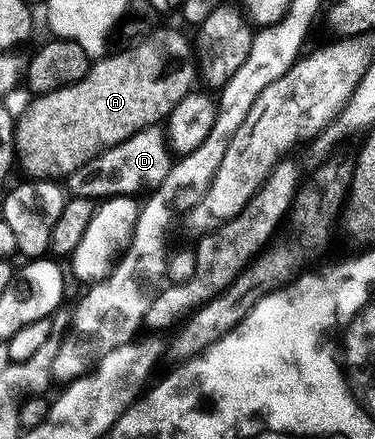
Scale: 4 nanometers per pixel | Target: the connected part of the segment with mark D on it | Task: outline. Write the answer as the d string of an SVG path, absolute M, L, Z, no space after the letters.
M160 126L145 127L127 141L108 147L68 176L68 190L83 199L104 201L114 195L136 196L136 191L141 191L144 187L160 188L171 166L169 153L171 154L171 147L166 132Z

